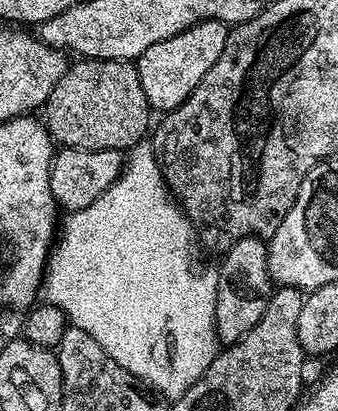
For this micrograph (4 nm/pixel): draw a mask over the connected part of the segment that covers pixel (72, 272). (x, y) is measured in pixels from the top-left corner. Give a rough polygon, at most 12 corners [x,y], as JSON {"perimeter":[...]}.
{"perimeter":[[150,142],[69,213],[44,296],[71,325],[102,312],[100,346],[154,376],[152,336],[184,304],[212,314],[218,268]]}

